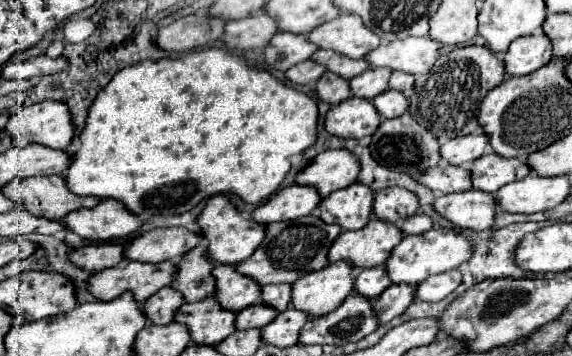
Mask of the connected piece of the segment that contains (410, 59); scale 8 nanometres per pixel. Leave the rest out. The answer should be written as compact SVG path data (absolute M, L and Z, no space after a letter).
M405 38L381 44L367 60L375 68L387 66L407 74L427 74L439 58L439 48L441 44L433 38Z

